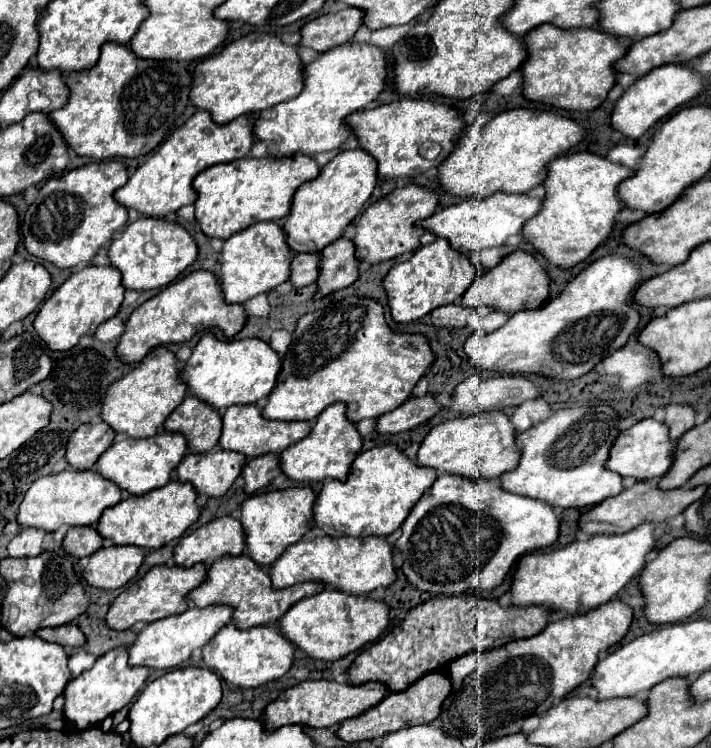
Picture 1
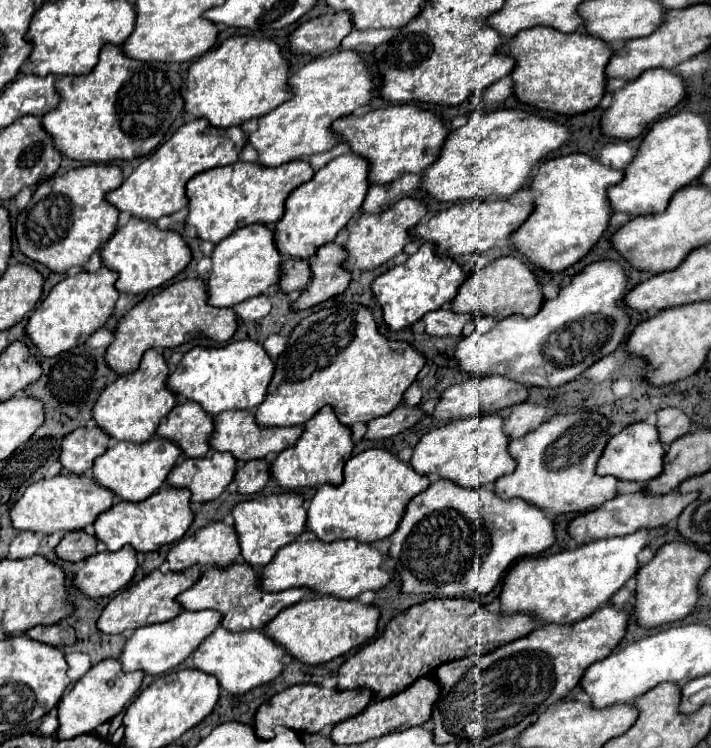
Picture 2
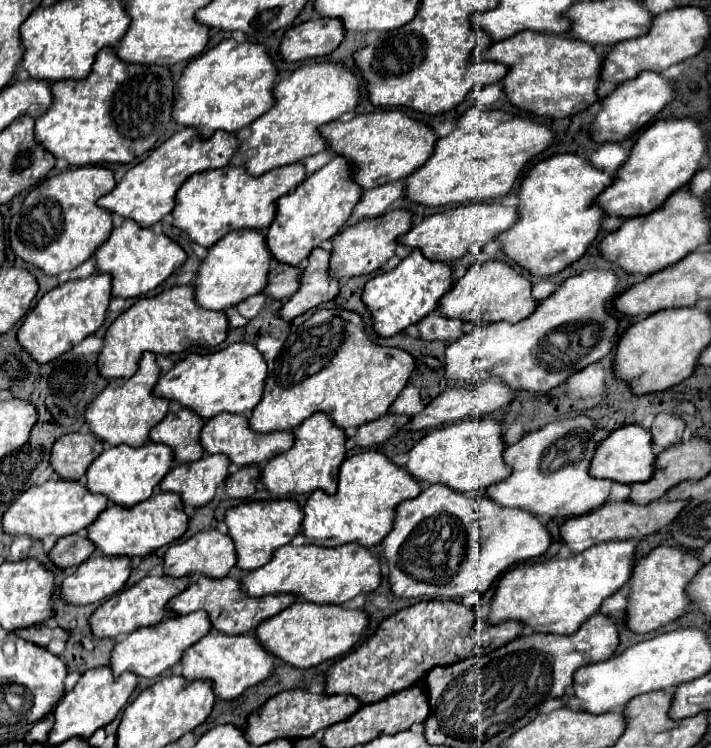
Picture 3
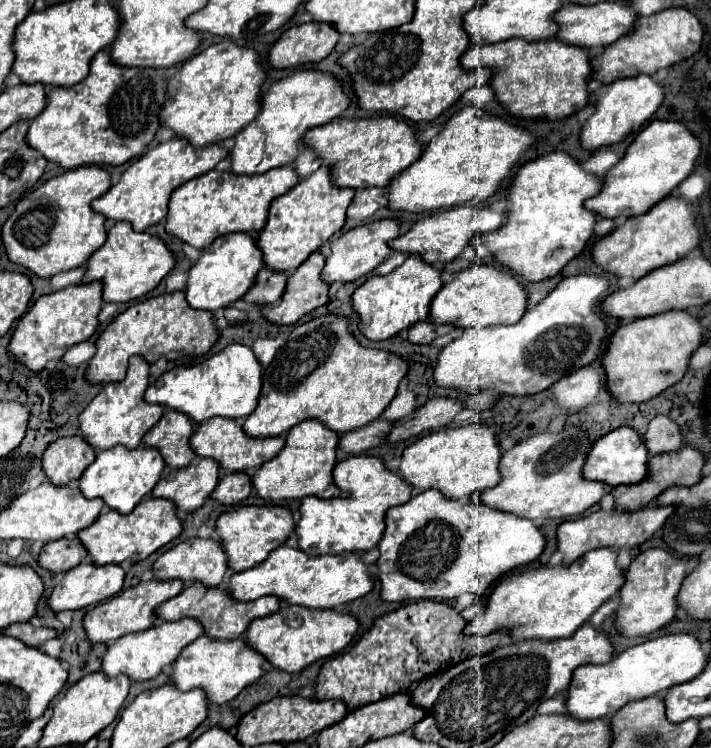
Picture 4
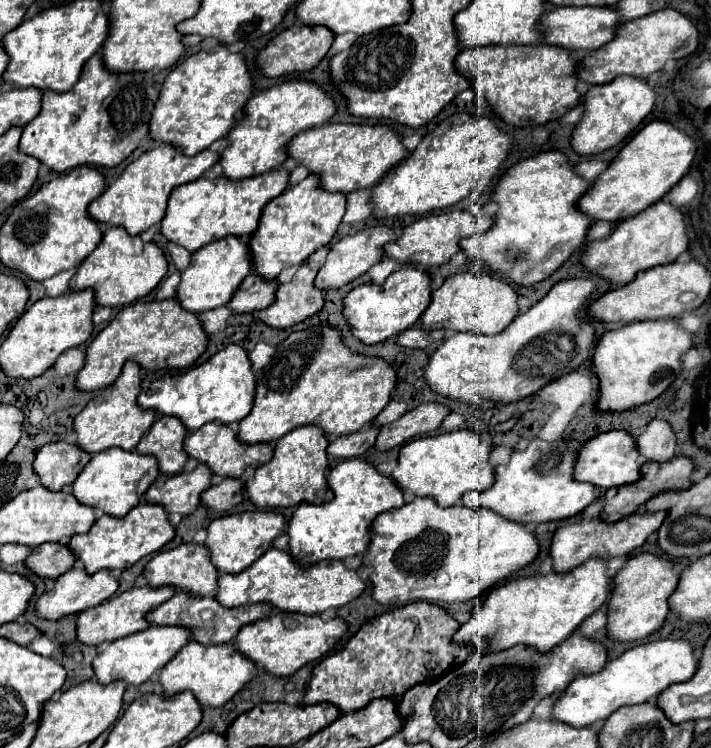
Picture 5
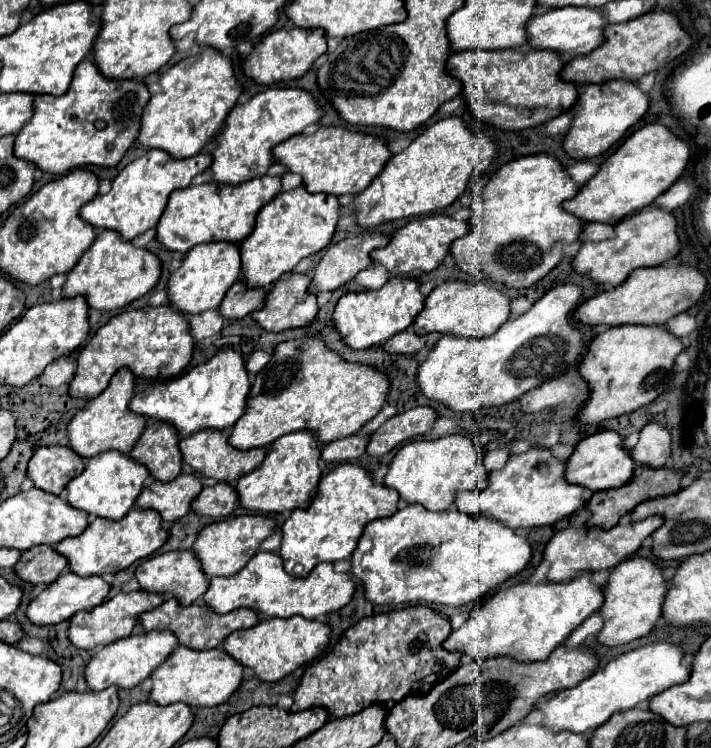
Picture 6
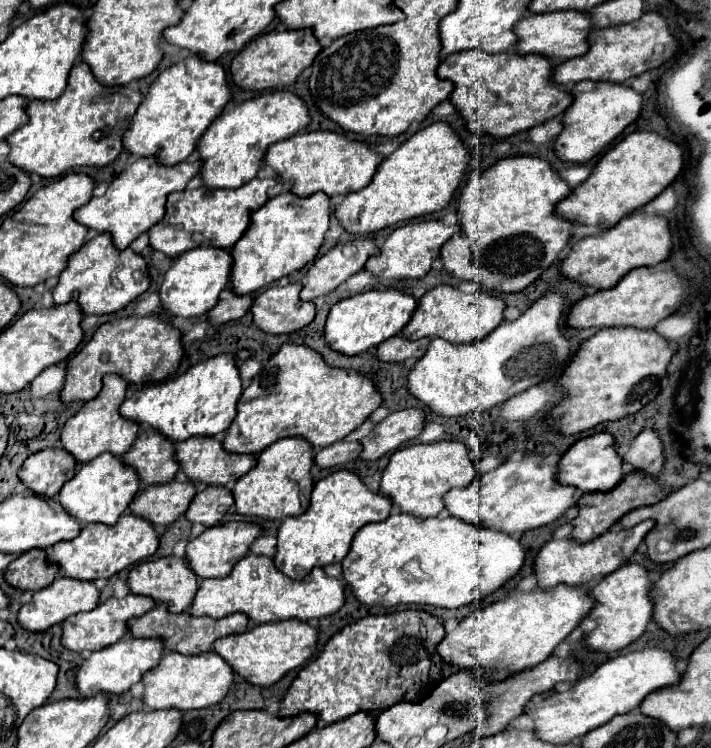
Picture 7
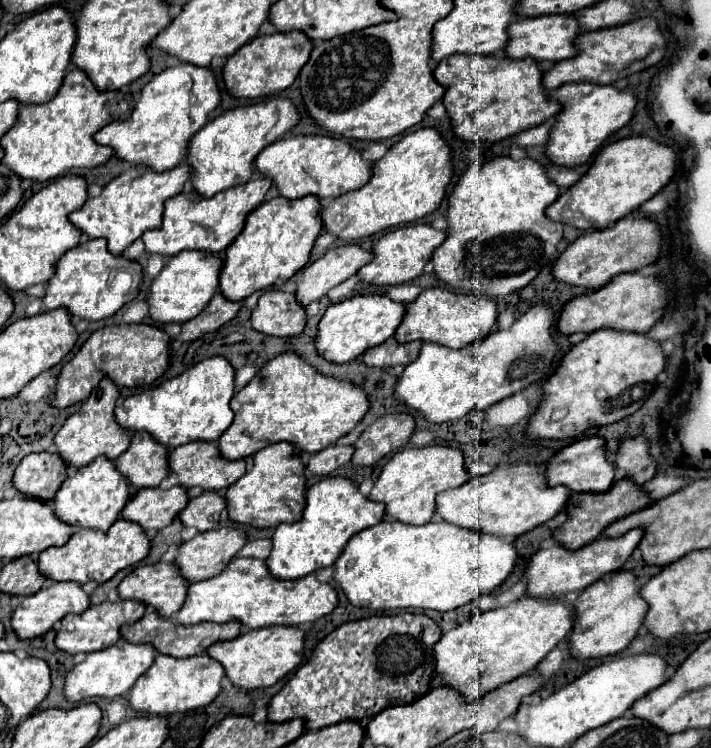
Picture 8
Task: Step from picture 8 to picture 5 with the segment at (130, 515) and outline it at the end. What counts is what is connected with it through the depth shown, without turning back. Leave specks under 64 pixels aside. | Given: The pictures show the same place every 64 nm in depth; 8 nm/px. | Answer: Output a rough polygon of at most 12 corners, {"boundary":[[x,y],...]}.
{"boundary":[[204,464],[160,474],[144,494],[168,514],[188,516],[212,486]]}

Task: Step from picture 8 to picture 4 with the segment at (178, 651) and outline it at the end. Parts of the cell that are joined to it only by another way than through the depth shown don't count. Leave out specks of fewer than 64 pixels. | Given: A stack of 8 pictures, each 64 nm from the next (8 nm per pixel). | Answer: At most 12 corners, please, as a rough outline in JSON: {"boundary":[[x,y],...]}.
{"boundary":[[192,582],[166,600],[158,618],[196,618],[204,634],[242,638],[250,622],[280,610],[264,596],[238,602],[228,588]]}

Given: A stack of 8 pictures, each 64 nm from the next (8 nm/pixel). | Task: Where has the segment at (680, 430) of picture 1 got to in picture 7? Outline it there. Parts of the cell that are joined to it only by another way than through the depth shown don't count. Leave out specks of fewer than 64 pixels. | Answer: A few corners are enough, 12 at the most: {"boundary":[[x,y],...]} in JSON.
{"boundary":[[654,428],[642,430],[622,456],[626,464],[656,476],[664,446]]}

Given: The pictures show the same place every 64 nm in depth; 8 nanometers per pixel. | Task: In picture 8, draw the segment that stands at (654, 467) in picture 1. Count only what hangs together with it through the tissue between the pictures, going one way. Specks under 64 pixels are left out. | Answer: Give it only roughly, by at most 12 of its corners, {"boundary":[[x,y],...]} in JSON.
{"boundary":[[604,438],[576,440],[548,460],[548,484],[604,492],[616,464]]}

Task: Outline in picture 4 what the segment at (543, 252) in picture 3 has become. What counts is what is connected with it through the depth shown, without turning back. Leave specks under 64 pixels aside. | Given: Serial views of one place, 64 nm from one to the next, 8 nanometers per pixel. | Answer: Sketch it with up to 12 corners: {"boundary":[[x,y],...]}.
{"boundary":[[566,152],[526,162],[508,222],[482,236],[530,282],[594,236],[602,190]]}

